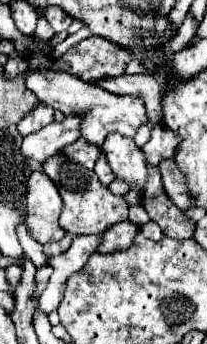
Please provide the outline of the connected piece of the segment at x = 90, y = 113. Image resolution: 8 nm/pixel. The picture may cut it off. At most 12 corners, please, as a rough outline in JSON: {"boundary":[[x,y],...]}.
{"boundary":[[28,70],[26,88],[82,136],[134,138],[148,124],[138,96],[116,96],[60,70]]}

